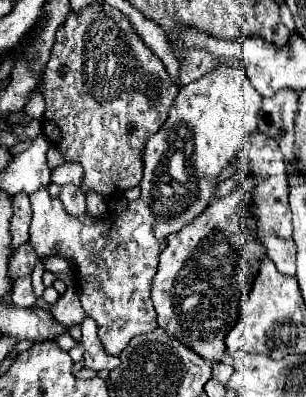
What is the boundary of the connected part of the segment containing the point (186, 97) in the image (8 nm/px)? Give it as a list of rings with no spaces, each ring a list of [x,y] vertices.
[[[218,66],[200,80],[182,86],[172,108],[170,116],[164,122],[164,126],[146,142],[144,148],[144,178],[140,182],[142,194],[138,200],[128,204],[128,210],[114,218],[112,226],[108,228],[108,234],[104,238],[104,220],[82,216],[72,218],[62,208],[62,202],[58,198],[52,198],[46,188],[34,192],[30,196],[32,202],[32,222],[30,222],[30,244],[34,246],[36,254],[48,256],[54,246],[58,248],[58,256],[66,256],[74,262],[78,268],[78,286],[82,290],[80,302],[86,310],[86,316],[94,318],[98,324],[98,336],[104,344],[104,350],[112,356],[118,356],[130,342],[132,336],[150,332],[156,328],[156,310],[150,300],[152,280],[156,276],[158,268],[158,256],[166,248],[166,238],[172,232],[182,230],[186,224],[190,224],[202,210],[210,204],[218,190],[218,176],[230,164],[248,134],[256,130],[256,114],[260,110],[262,96],[258,90],[248,82],[248,76],[242,68],[234,66]]]

